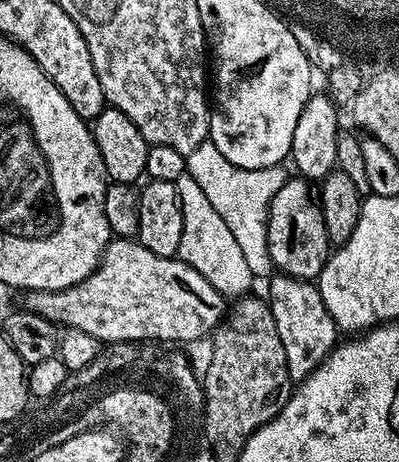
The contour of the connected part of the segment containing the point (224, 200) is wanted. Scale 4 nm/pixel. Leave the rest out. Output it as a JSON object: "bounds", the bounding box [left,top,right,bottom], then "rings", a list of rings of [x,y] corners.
{"bounds":[186,138,289,278],"rings":[[[208,138],[197,146],[197,150],[189,153],[186,173],[193,176],[194,181],[201,186],[202,192],[209,198],[210,205],[217,210],[221,219],[233,234],[234,241],[242,251],[246,265],[255,278],[270,277],[273,272],[269,246],[267,245],[267,215],[273,202],[273,194],[285,186],[289,178],[286,167],[274,164],[268,168],[245,170],[241,166],[233,166],[217,146]]]}

